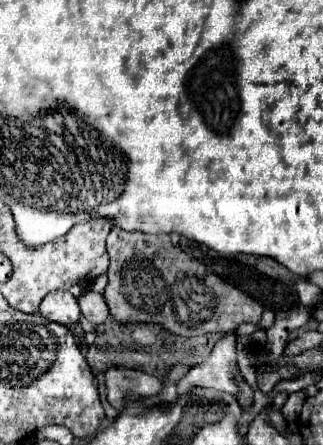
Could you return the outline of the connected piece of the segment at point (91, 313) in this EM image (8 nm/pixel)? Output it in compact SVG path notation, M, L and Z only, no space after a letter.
M88 290L80 300L80 308L82 308L82 316L92 322L92 324L102 324L108 318L108 306L102 294L96 294L92 290Z

